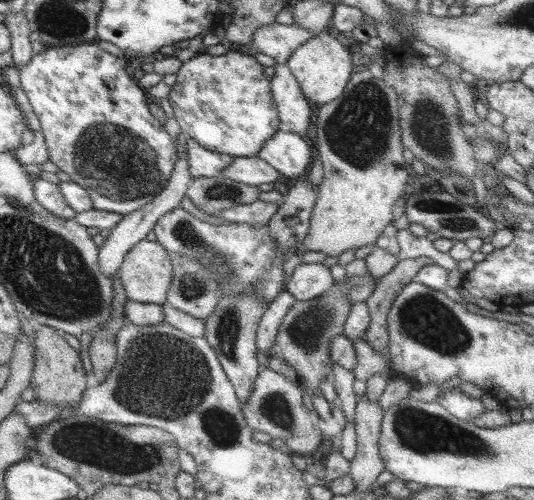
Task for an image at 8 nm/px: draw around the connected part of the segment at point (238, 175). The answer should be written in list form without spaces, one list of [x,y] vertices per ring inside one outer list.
[[[252,156],[234,158],[221,175],[238,183],[259,187],[262,183],[274,183],[279,178],[280,172],[268,162]]]

